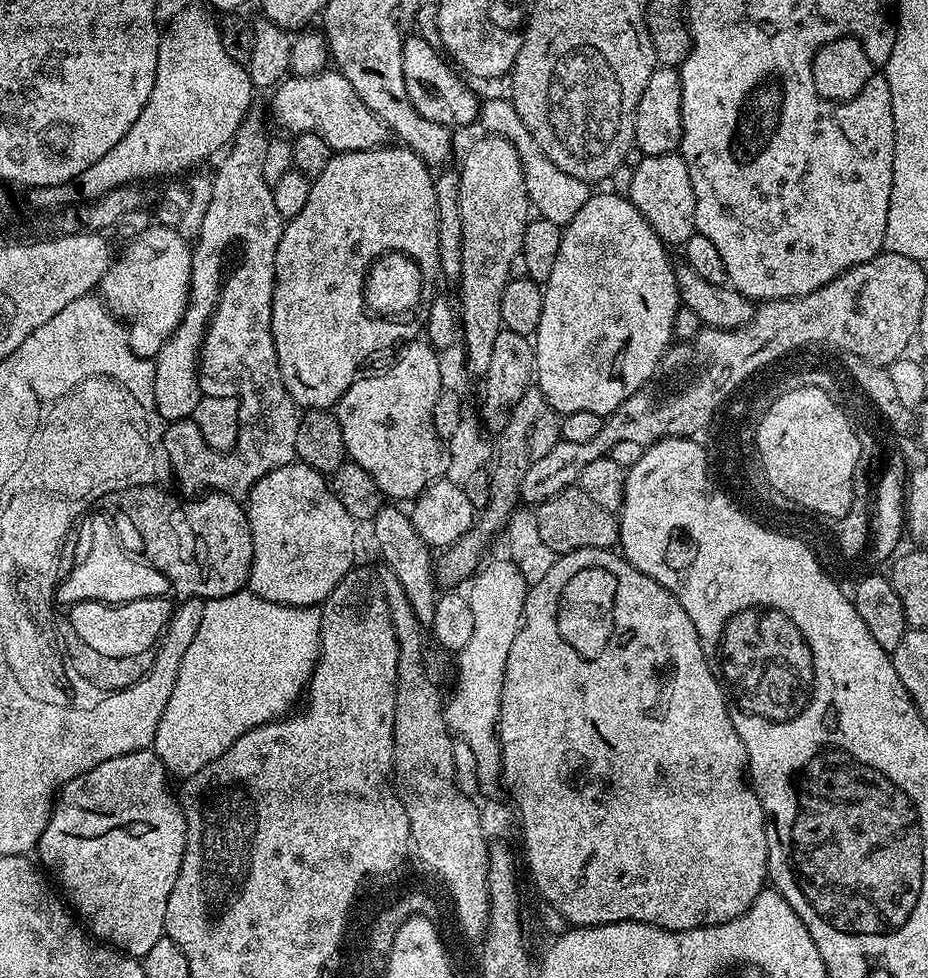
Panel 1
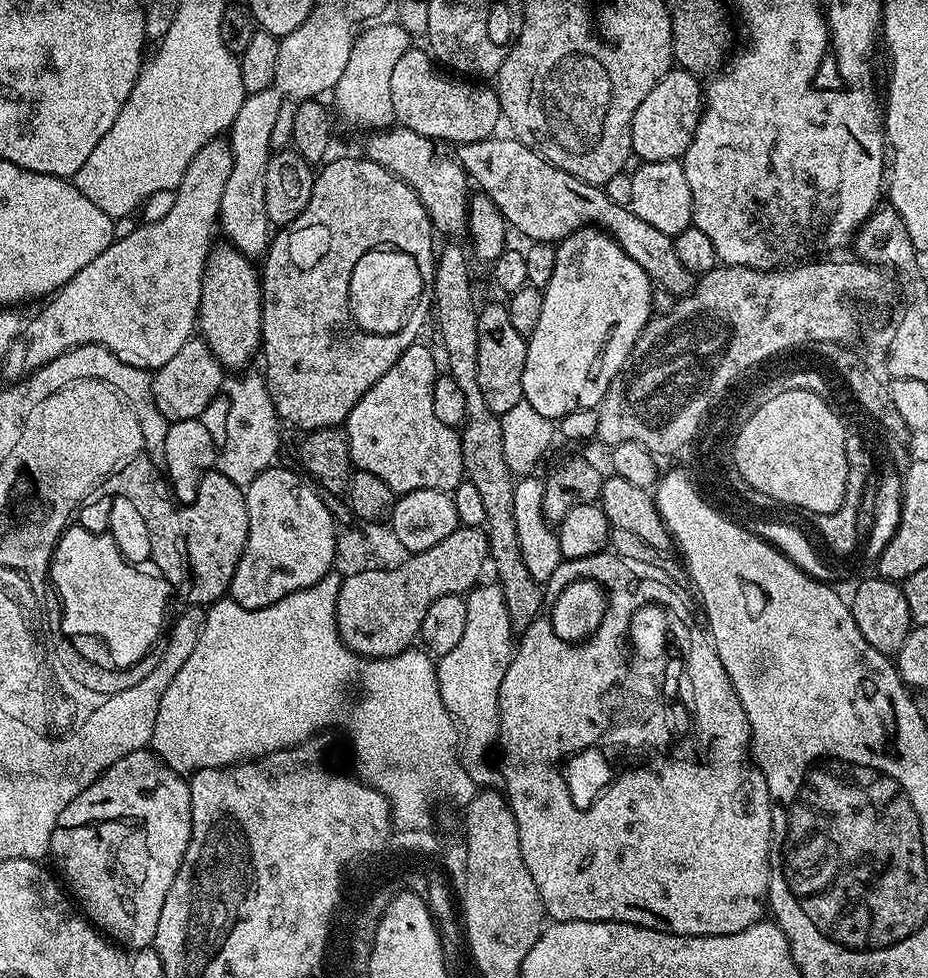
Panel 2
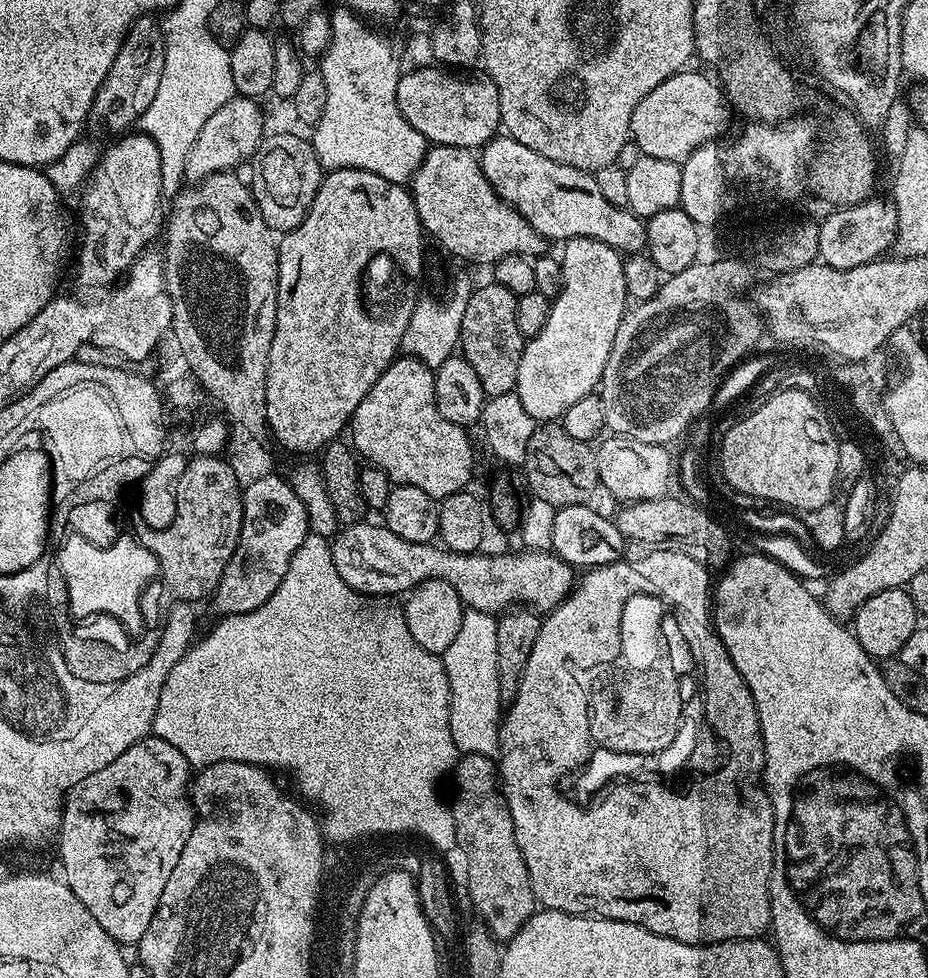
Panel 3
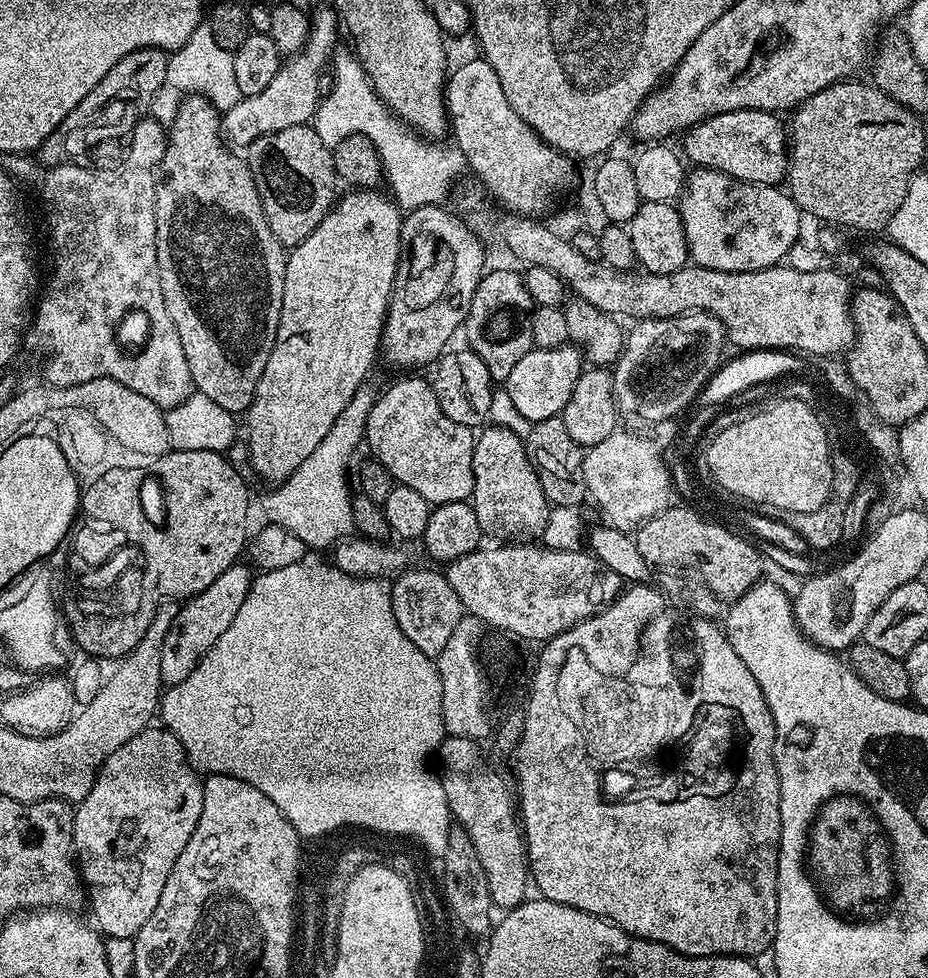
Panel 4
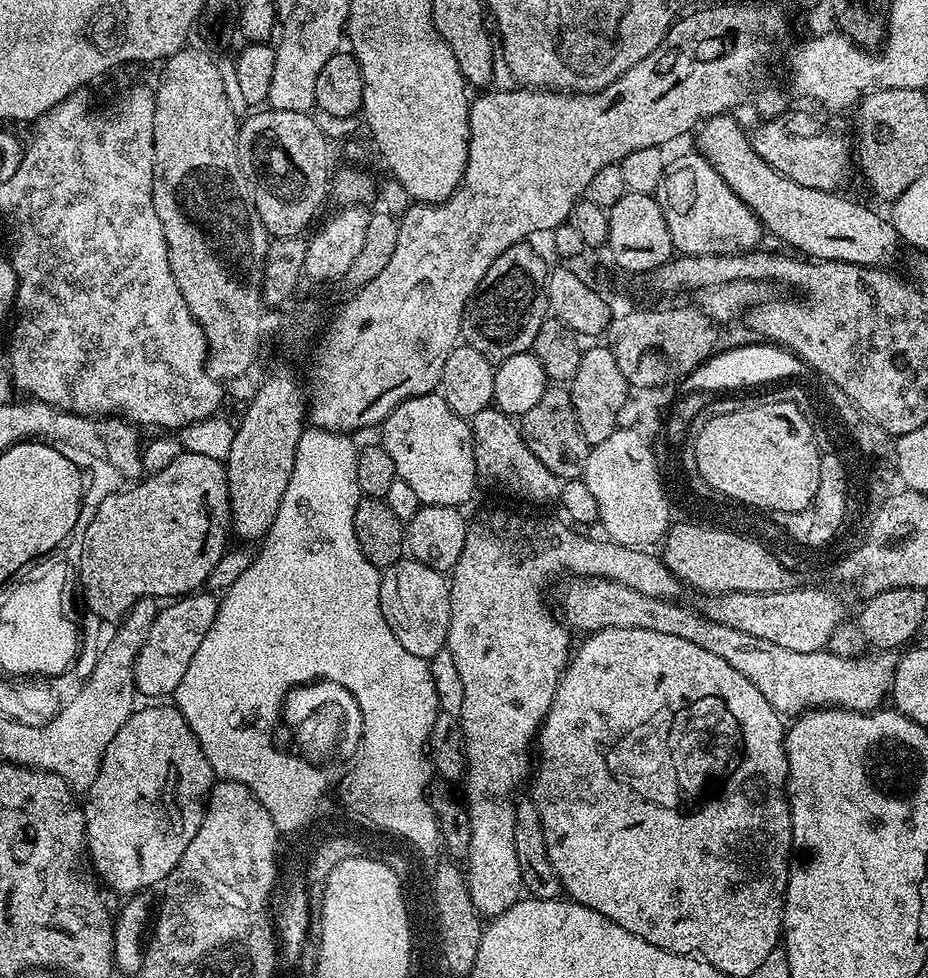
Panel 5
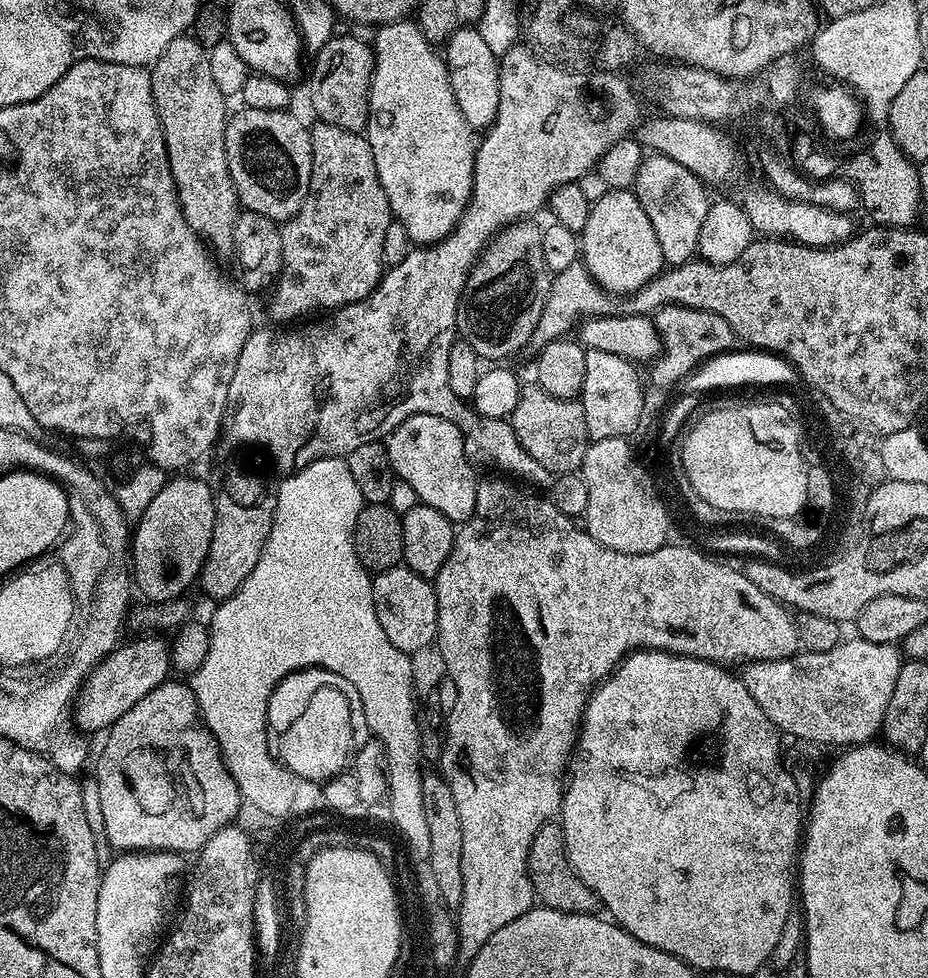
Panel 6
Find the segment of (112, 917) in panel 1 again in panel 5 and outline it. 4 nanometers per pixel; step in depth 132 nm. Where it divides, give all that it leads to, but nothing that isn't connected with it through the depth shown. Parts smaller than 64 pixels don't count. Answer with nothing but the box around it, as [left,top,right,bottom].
[84,702,214,894]

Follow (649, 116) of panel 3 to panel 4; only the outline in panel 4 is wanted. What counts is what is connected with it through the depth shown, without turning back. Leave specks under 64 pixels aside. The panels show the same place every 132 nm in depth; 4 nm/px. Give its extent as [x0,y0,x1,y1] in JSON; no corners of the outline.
[682,108,790,185]

